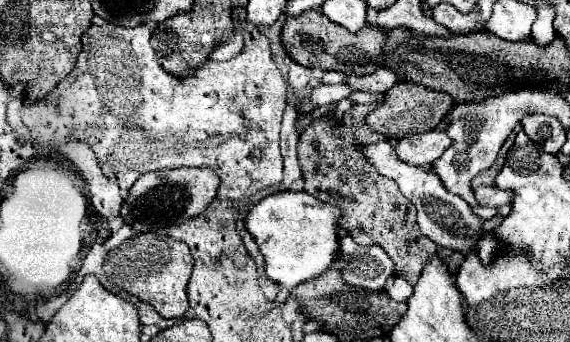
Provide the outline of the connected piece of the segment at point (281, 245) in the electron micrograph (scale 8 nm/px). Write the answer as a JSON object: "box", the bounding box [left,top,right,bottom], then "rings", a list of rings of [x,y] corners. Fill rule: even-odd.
{"box":[245,192,339,290],"rings":[[[279,192],[265,196],[255,204],[245,226],[255,236],[261,254],[265,256],[265,274],[281,288],[291,290],[297,284],[317,278],[331,268],[339,250],[339,208],[319,202],[307,192]]]}

